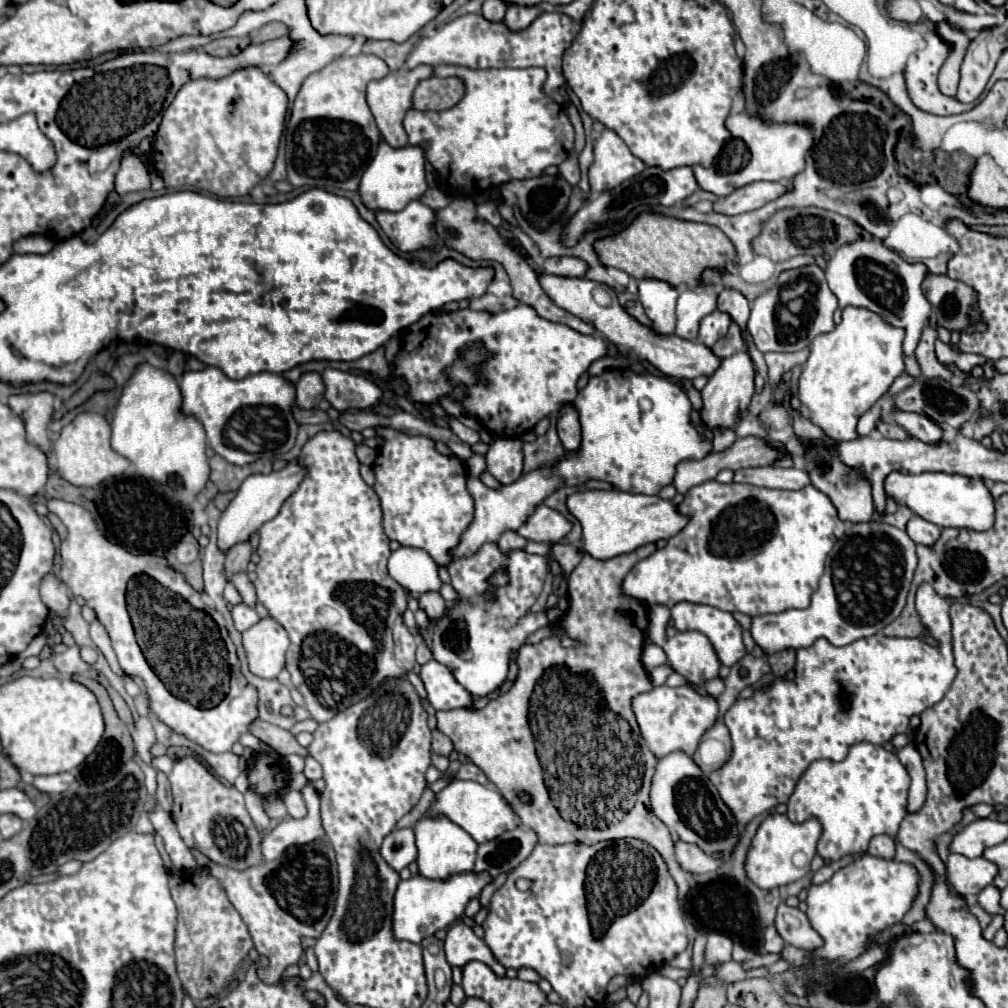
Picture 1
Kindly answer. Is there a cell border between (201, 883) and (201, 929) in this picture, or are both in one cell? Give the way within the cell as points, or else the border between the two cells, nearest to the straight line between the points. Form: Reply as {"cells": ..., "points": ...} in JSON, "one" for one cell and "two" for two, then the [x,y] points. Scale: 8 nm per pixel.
{"cells":"one","points":[[196,916]]}

